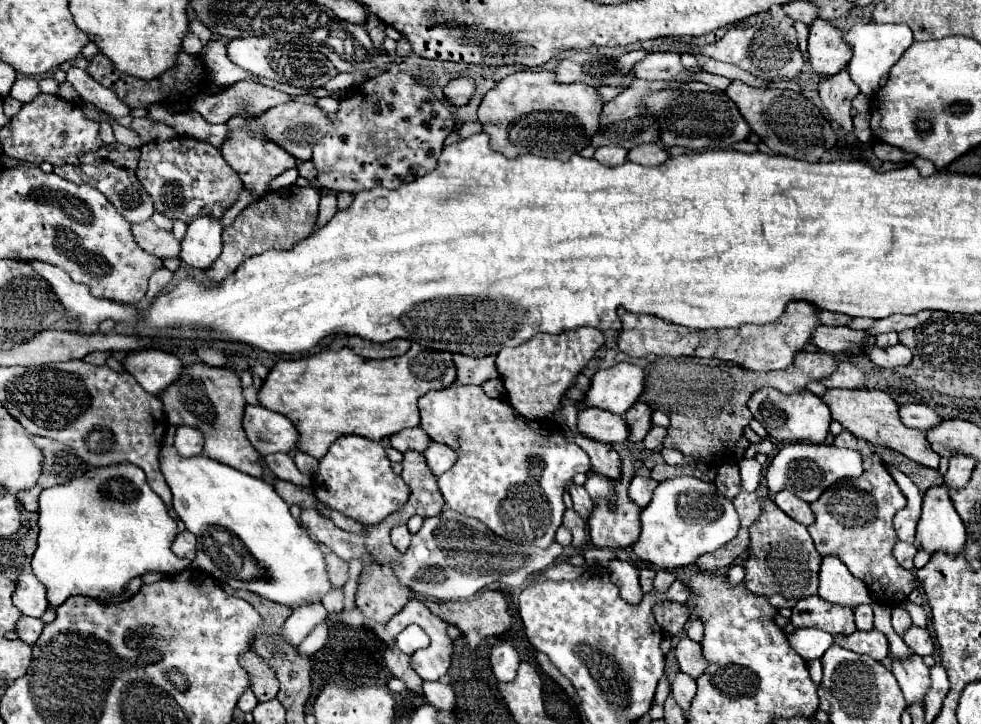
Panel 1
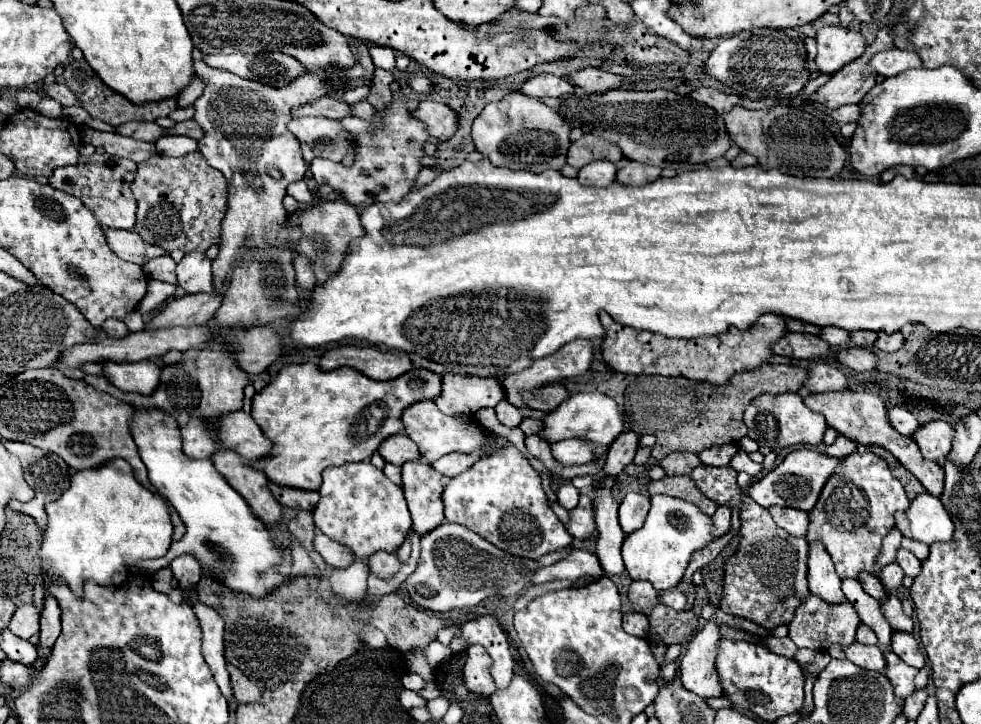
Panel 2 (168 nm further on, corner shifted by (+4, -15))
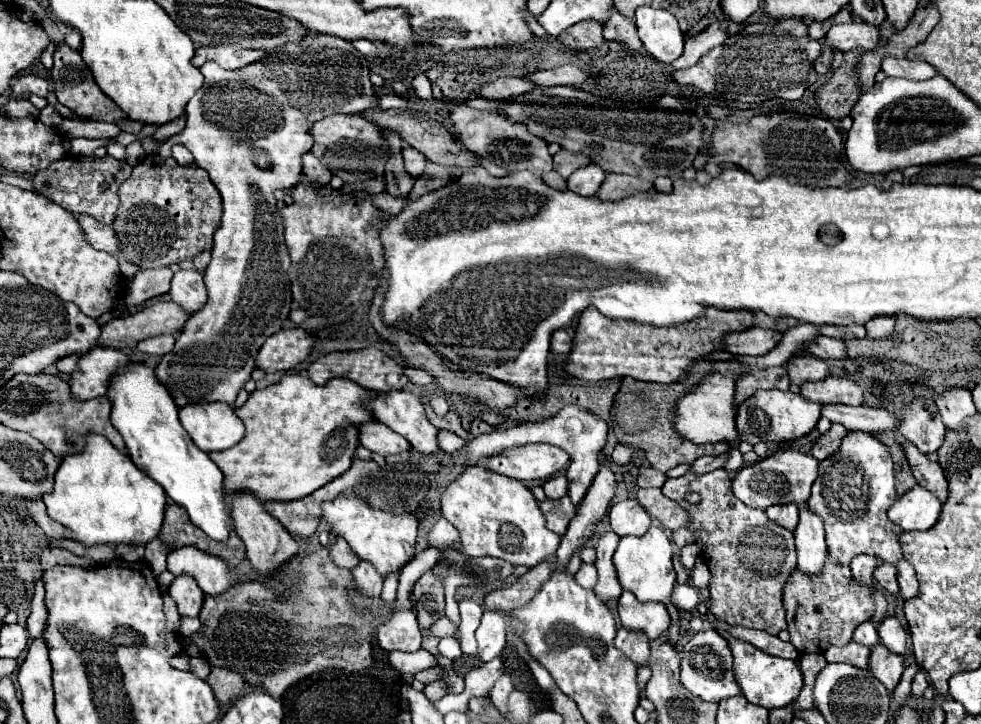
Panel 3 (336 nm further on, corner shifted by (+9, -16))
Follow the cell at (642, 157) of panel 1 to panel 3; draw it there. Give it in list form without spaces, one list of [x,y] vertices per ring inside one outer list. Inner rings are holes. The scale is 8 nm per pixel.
[[[606,174],[604,184],[598,190],[600,200],[622,200],[628,196],[634,196],[638,192],[646,192],[652,188],[652,182],[638,180],[638,176],[626,176],[626,174]]]

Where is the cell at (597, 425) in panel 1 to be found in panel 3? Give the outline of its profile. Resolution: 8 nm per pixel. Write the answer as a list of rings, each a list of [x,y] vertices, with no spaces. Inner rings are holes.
[[[550,444],[508,448],[484,462],[490,472],[516,480],[546,480],[568,466],[568,454]]]

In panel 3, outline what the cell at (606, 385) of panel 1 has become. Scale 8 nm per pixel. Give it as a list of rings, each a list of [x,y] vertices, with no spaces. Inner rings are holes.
[[[566,406],[562,408],[554,418],[544,420],[544,422],[536,422],[536,424],[520,424],[508,430],[496,430],[490,434],[482,434],[478,438],[474,438],[472,442],[468,442],[462,450],[454,452],[454,460],[456,462],[484,462],[486,458],[498,454],[504,448],[512,448],[512,446],[524,446],[524,444],[534,444],[534,442],[546,442],[546,444],[554,444],[558,448],[562,448],[564,452],[568,452],[571,458],[571,464],[566,469],[568,479],[568,496],[572,500],[572,504],[578,508],[580,502],[584,500],[588,488],[592,486],[594,476],[598,474],[600,466],[598,466],[598,454],[602,450],[602,446],[606,444],[606,434],[608,434],[608,426],[602,418],[590,414],[588,410],[580,408],[580,406]]]

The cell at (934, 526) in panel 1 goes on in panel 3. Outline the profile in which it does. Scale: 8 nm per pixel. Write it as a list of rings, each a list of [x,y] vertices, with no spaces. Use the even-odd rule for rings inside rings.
[[[916,484],[890,506],[888,518],[908,532],[930,530],[936,524],[940,510],[942,502],[932,492]]]

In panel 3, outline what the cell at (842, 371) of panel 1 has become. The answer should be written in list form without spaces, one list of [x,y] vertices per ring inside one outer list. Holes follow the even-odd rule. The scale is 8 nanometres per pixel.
[[[792,356],[786,362],[786,372],[792,384],[800,386],[808,380],[822,380],[828,374],[828,368],[824,364],[824,360],[814,358],[814,356]]]

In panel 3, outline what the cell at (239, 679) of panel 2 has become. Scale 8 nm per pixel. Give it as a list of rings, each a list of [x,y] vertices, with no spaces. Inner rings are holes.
[[[212,668],[206,682],[214,690],[214,696],[220,704],[234,702],[244,692],[244,678],[228,668]]]

